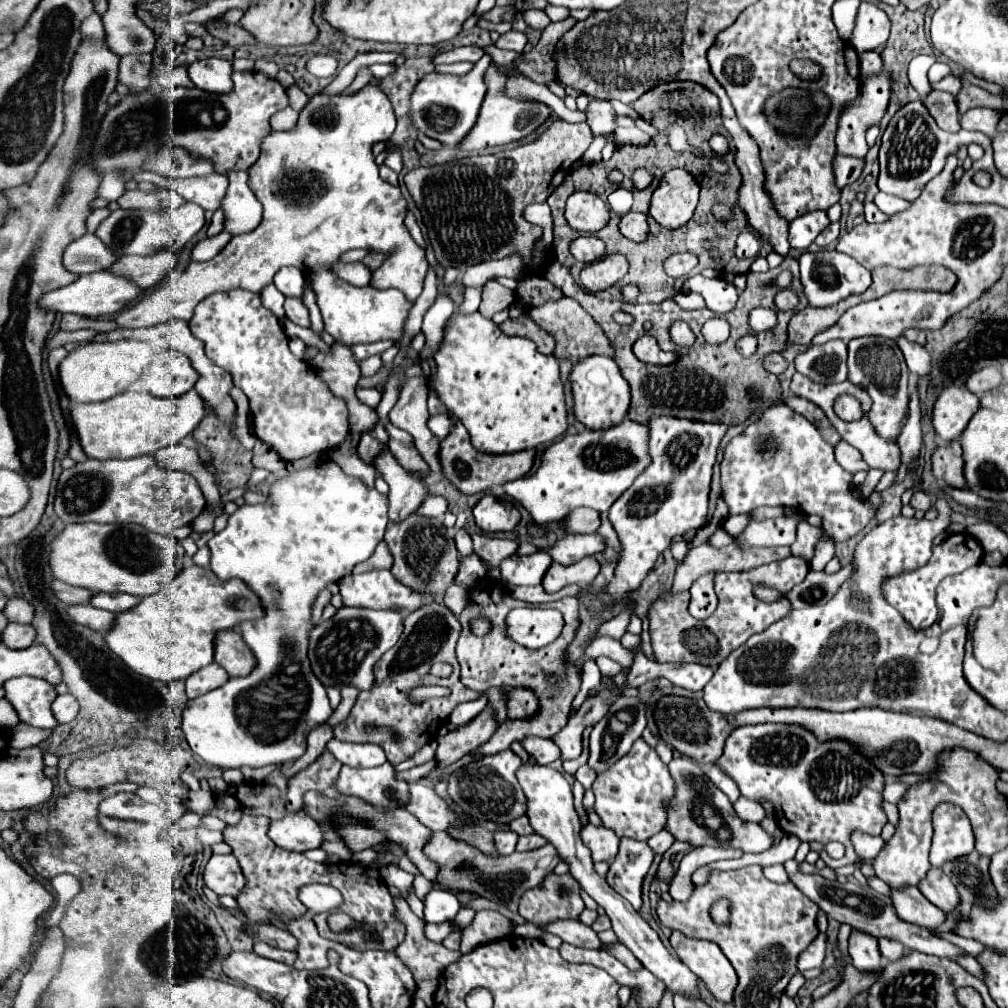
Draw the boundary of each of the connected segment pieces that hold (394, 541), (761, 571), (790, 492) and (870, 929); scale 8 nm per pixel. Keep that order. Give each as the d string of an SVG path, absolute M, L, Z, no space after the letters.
M411 513L405 521L401 521L401 525L387 525L385 541L395 559L391 573L407 587L423 591L427 595L435 595L445 591L453 583L459 567L459 553L455 549L453 531L449 531L439 519Z
M787 557L781 561L773 561L761 565L753 571L743 573L717 573L715 575L715 593L719 597L719 605L715 613L703 621L689 615L689 591L683 593L663 593L659 601L653 603L649 611L651 625L651 645L659 663L699 663L709 667L719 667L731 651L741 647L751 635L761 633L771 623L779 621L791 611L789 599L783 597L775 603L763 603L753 595L753 587L757 583L765 583L783 591L785 595L797 583L805 579L809 573L809 563L803 557Z
M785 403L761 411L755 423L729 441L721 463L721 485L731 515L761 505L793 507L823 517L823 527L833 541L855 537L877 513L869 499L851 497L853 475L835 461L833 447L823 441L817 427Z
M789 859L785 863L785 871L789 875L789 881L793 885L797 885L797 889L801 889L801 893L805 893L811 901L815 901L829 917L837 919L839 923L849 923L853 929L859 929L863 933L869 933L873 937L887 937L887 939L895 939L895 941L901 941L907 949L917 949L921 953L927 953L927 955L937 955L937 957L945 957L945 959L959 959L963 955L967 955L963 949L959 949L957 945L941 939L939 935L935 935L933 931L929 929L923 929L919 925L913 925L913 923L907 923L907 921L901 921L893 909L891 903L885 903L883 897L875 895L869 891L867 885L861 885L861 883L851 883L851 881L845 881L845 883L839 883L839 881L829 881L829 879L823 879L821 875L805 875L799 871L799 863L795 859Z

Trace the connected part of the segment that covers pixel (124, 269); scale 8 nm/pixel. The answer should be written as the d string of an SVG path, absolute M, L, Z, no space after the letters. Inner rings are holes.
M161 249L149 257L123 255L107 271L117 273L119 277L131 279L141 289L149 289L167 275L167 271L173 267L175 261L177 261L175 253Z

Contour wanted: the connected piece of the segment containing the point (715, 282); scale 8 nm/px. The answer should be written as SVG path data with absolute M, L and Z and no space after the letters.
M693 275L687 279L685 283L689 287L689 291L697 291L703 295L707 307L715 313L727 313L735 307L737 303L737 289L733 283L721 279L721 277L713 277L707 279L703 275Z

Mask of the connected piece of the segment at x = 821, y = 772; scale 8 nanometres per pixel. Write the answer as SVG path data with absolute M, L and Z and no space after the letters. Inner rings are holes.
M761 723L737 727L717 761L729 773L741 793L753 801L769 799L775 807L775 821L785 833L797 835L801 841L839 841L845 845L841 859L831 859L825 851L821 859L827 867L841 867L855 863L851 833L861 831L881 835L887 815L883 811L885 775L861 755L849 741L819 743L809 729L785 723Z

